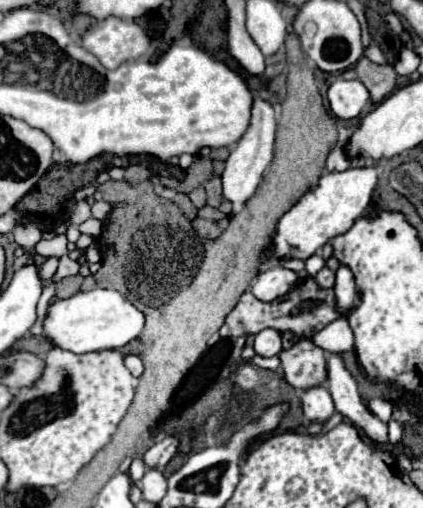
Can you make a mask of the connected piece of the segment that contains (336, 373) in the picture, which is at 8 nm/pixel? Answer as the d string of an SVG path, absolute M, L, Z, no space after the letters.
M336 353L328 359L328 391L332 395L336 411L354 423L354 427L364 431L374 443L388 443L388 425L372 415L372 411L364 405L354 377Z

